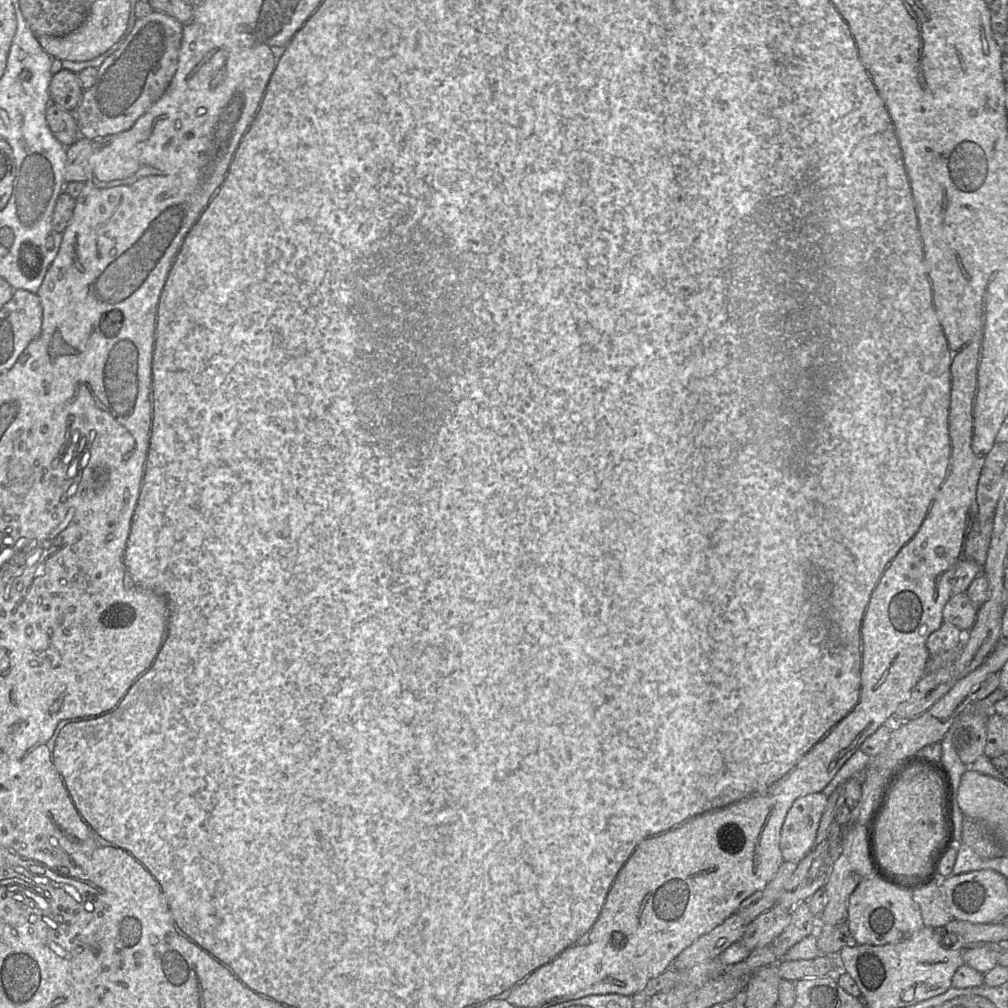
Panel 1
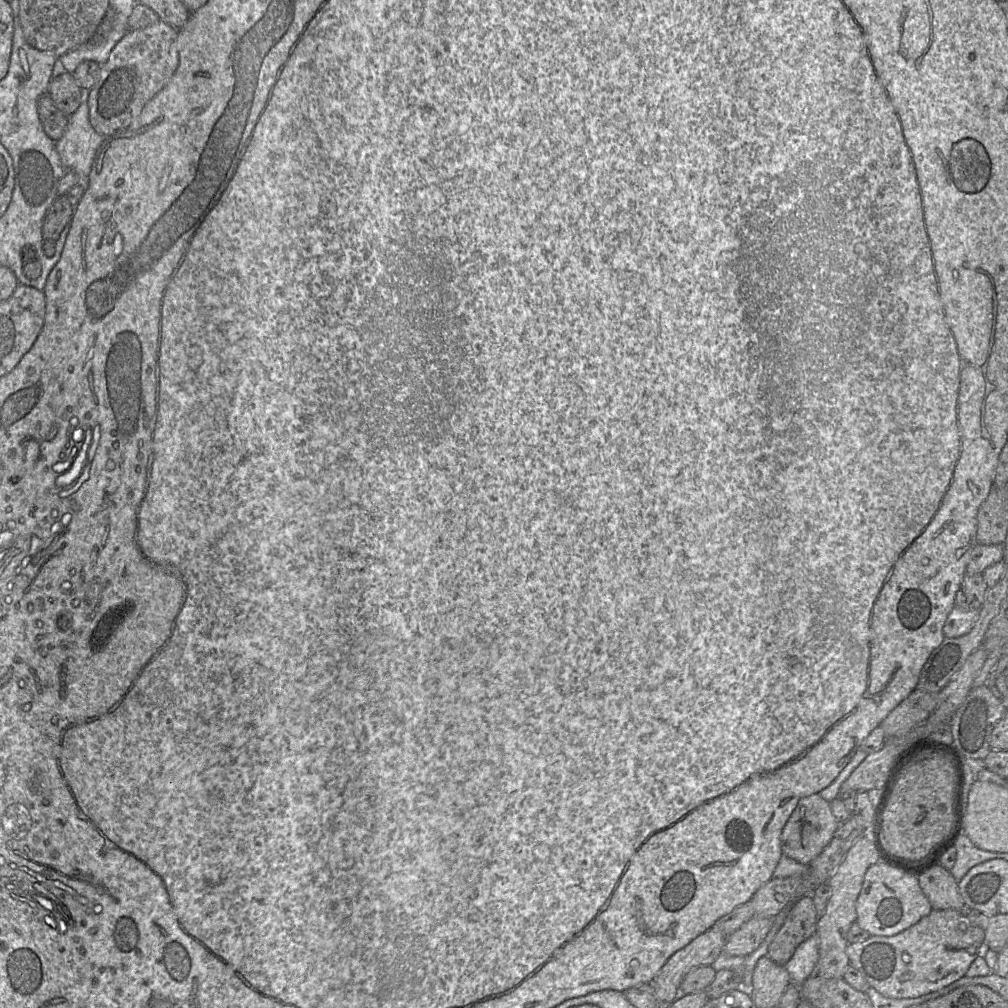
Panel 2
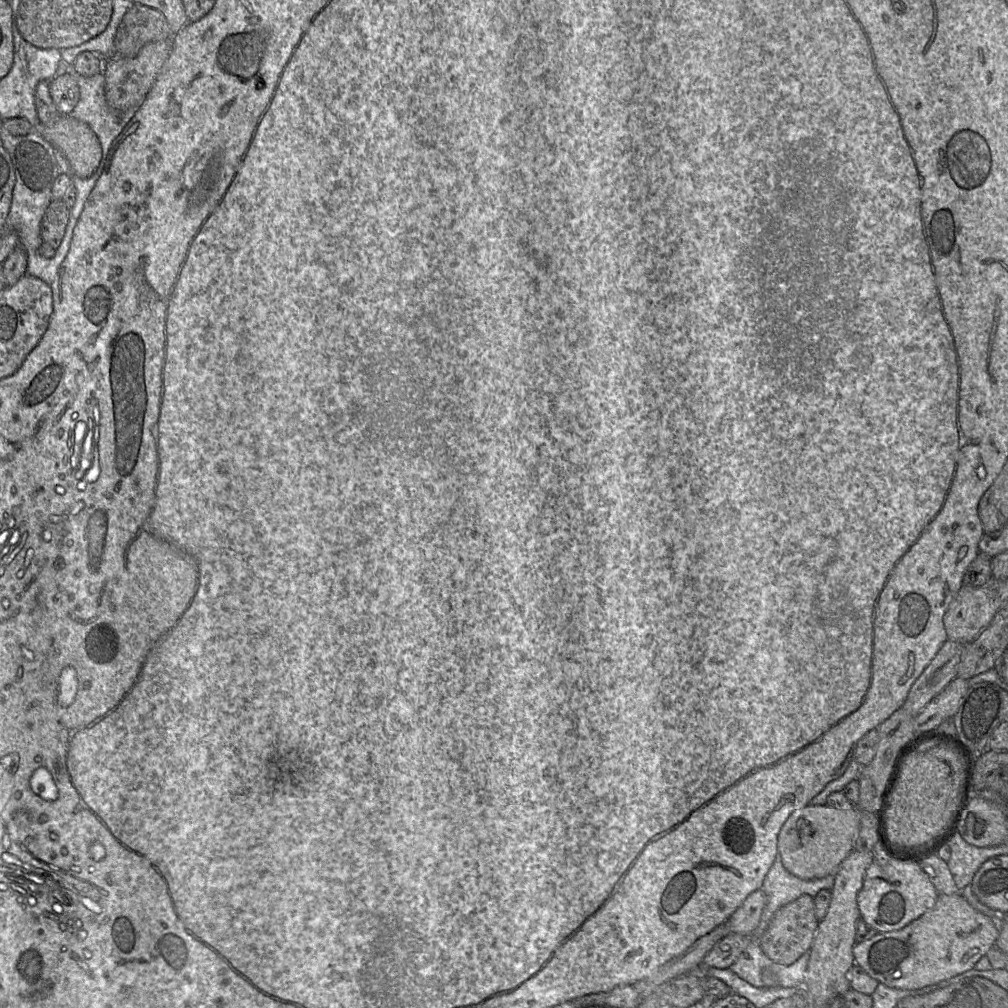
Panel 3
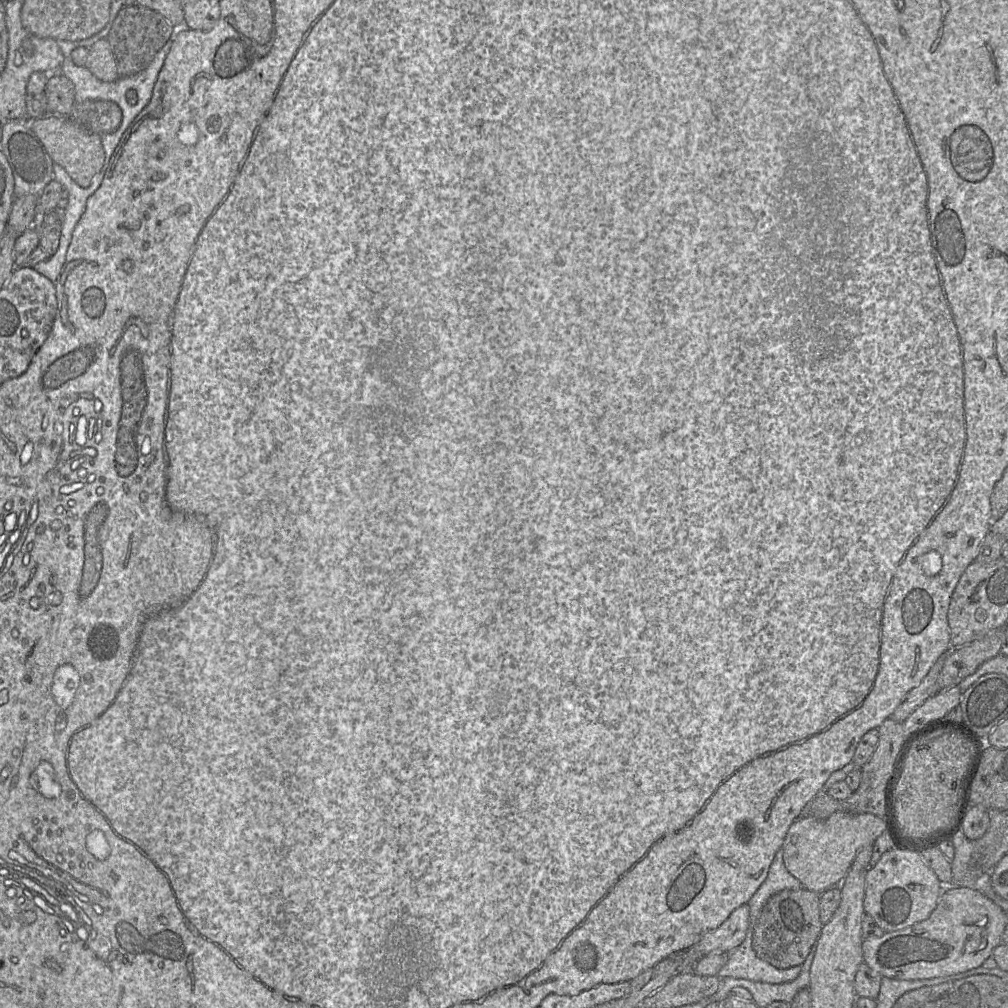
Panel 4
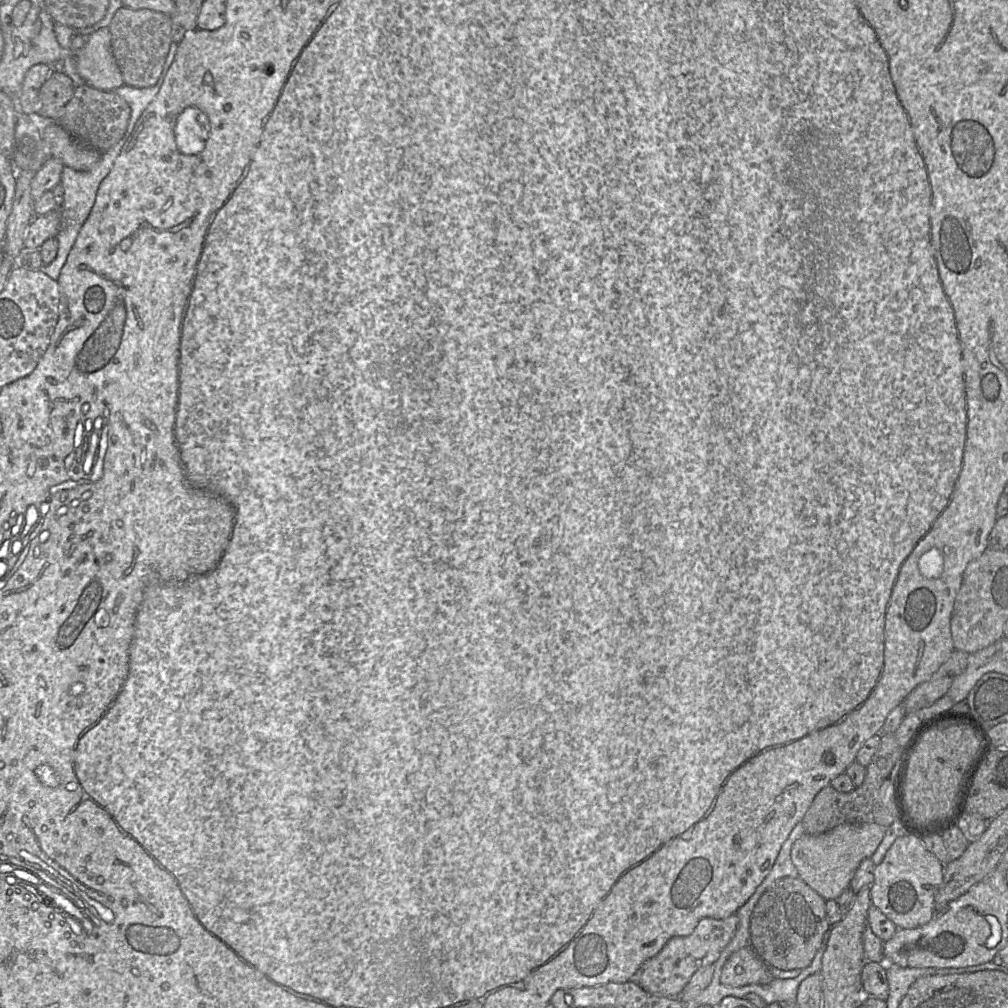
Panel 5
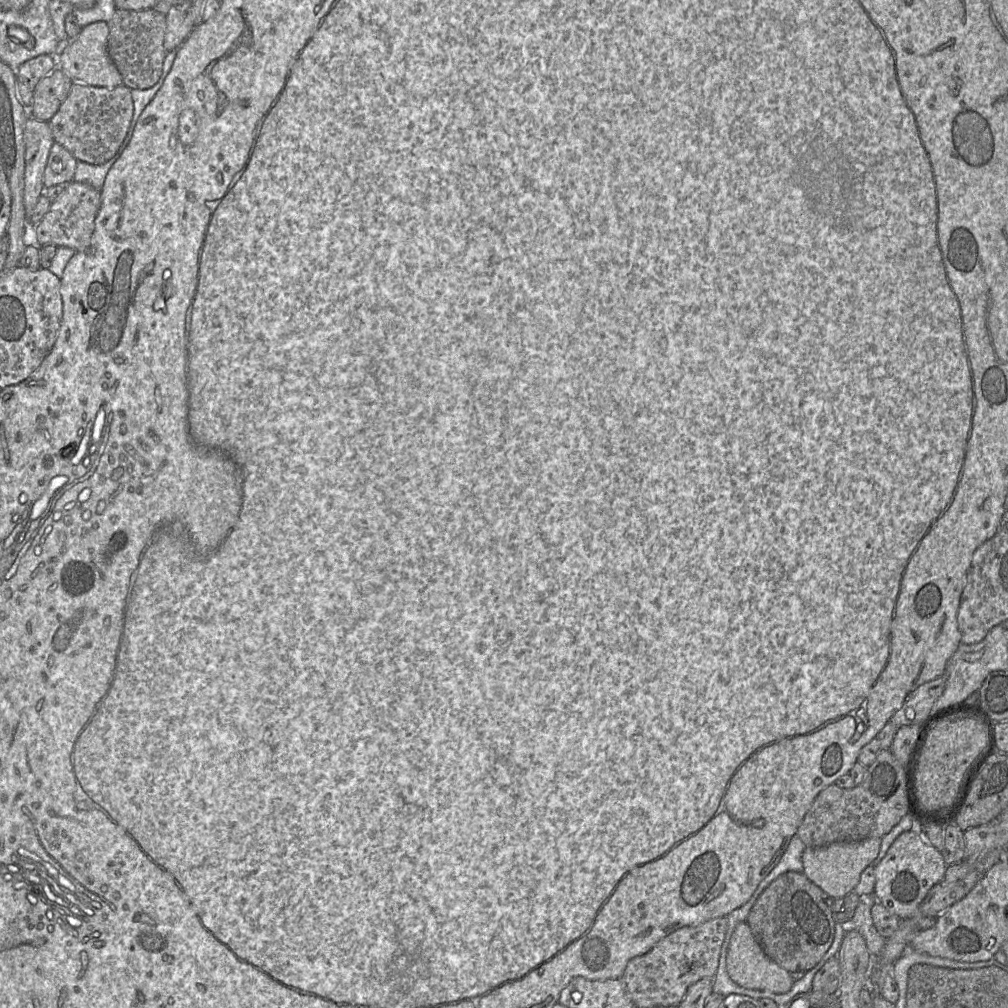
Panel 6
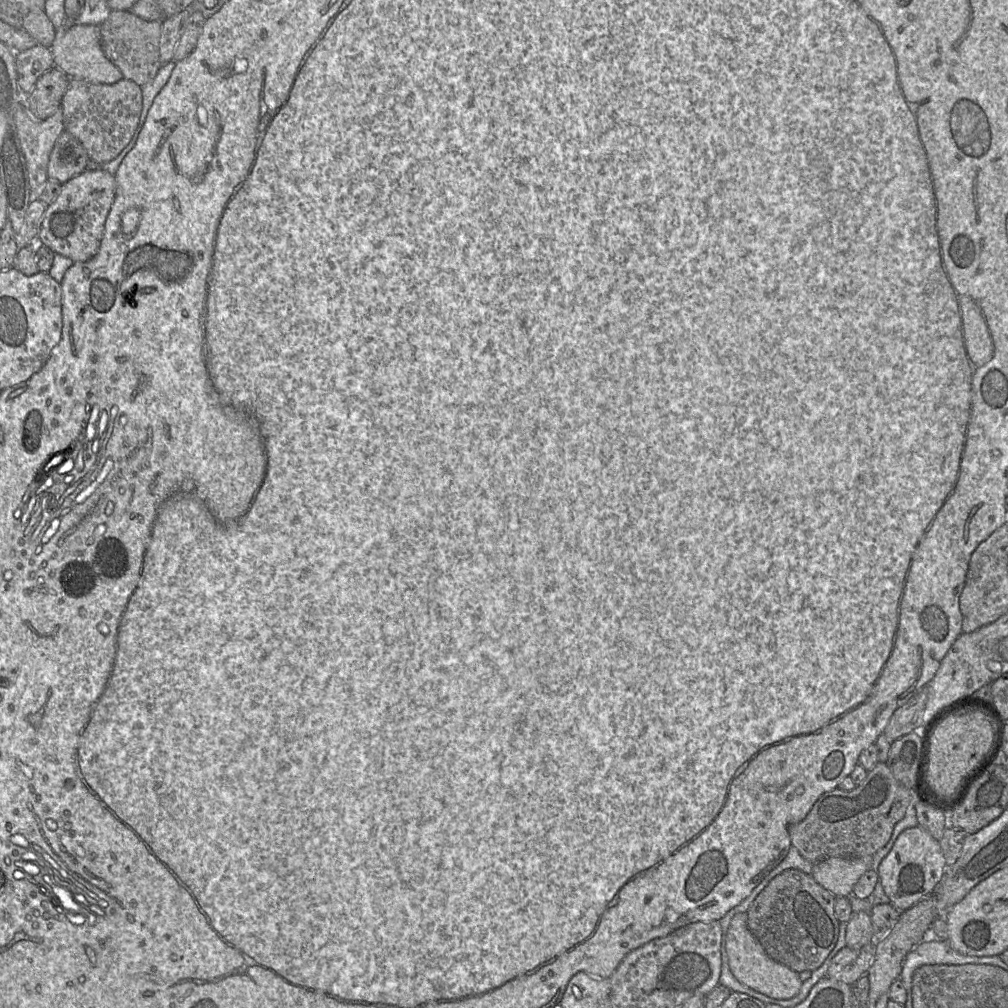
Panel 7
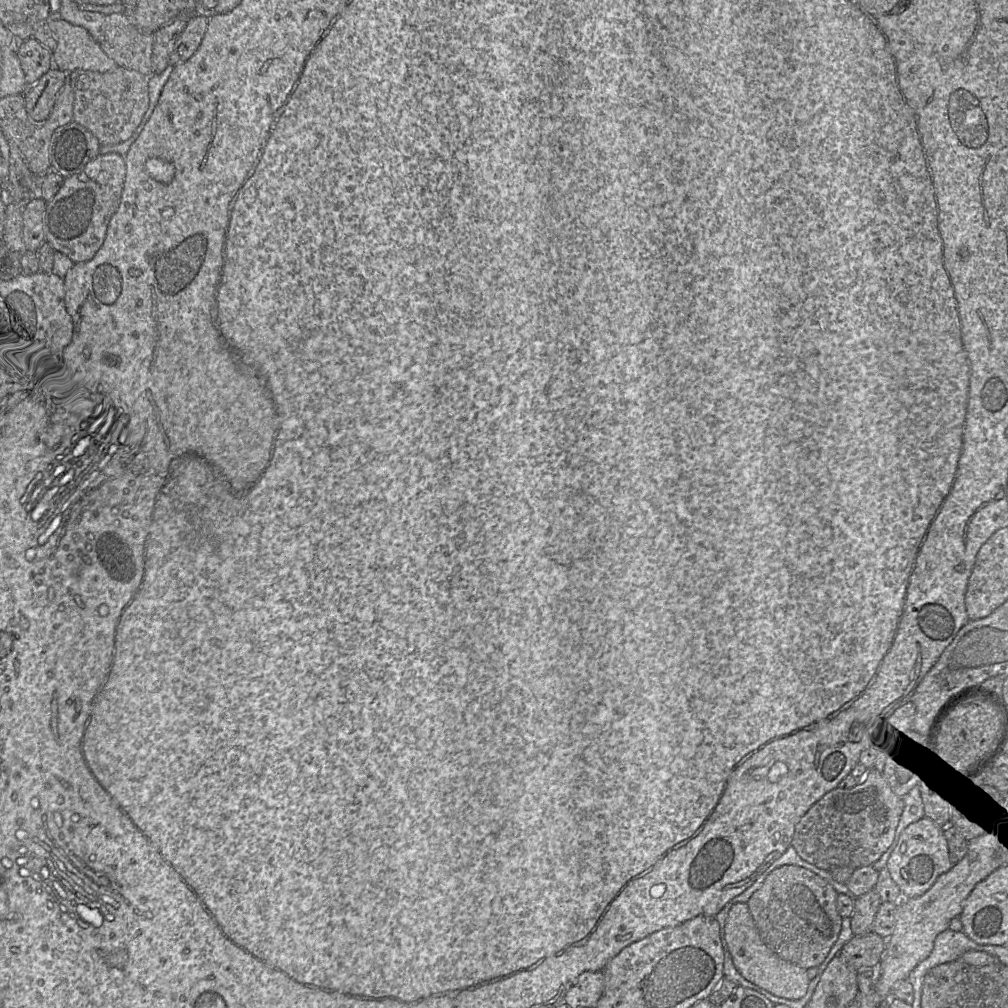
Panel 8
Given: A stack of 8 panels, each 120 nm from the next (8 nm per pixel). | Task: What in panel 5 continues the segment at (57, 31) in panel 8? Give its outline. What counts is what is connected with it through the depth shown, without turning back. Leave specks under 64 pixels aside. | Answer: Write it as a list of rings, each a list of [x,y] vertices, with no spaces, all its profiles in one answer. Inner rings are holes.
[[[108,27],[86,38],[85,47],[75,57],[79,75],[98,90],[113,91],[124,85],[123,77],[112,53]]]

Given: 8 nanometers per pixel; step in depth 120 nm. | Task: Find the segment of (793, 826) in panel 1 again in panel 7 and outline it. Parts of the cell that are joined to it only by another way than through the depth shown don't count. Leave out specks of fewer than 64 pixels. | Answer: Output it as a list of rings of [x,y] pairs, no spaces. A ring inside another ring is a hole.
[[[873,856],[831,857],[814,863],[812,877],[836,897],[846,897],[859,878],[871,868]]]

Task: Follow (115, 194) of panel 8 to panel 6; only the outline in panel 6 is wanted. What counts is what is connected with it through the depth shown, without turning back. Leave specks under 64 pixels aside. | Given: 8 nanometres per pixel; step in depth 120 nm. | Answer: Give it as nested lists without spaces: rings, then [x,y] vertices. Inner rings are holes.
[[[70,181],[65,185],[63,192],[51,203],[43,219],[32,226],[31,240],[40,247],[53,244],[56,247],[72,248],[75,252],[88,249],[100,205],[100,190],[87,183]]]

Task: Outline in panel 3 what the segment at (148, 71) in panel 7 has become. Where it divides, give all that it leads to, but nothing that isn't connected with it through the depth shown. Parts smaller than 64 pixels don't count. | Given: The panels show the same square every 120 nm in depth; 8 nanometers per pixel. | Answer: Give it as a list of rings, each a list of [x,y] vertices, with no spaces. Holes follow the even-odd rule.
[[[133,4],[117,28],[111,57],[133,58],[148,43],[171,39],[172,36],[167,20],[160,11]]]

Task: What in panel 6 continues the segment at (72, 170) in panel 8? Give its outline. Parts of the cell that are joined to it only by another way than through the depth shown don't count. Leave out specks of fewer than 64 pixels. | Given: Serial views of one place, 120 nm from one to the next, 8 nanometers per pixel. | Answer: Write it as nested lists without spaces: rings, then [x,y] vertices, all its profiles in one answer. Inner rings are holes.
[[[54,142],[43,175],[44,188],[68,184],[73,180],[77,166],[75,157],[63,146]]]

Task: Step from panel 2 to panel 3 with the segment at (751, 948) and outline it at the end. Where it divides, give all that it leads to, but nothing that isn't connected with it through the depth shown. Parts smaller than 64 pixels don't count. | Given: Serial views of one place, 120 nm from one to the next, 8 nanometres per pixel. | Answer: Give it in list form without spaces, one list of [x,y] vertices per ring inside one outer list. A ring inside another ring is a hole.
[[[729,933],[705,955],[702,965],[706,968],[729,968],[744,953],[749,943],[750,935]]]

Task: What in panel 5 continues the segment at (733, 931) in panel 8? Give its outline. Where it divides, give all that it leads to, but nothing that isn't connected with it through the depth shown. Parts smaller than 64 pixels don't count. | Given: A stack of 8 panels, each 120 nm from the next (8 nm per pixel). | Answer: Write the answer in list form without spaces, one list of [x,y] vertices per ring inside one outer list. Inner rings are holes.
[[[752,946],[735,951],[722,968],[720,981],[726,986],[769,984],[775,978],[769,966],[757,955]]]

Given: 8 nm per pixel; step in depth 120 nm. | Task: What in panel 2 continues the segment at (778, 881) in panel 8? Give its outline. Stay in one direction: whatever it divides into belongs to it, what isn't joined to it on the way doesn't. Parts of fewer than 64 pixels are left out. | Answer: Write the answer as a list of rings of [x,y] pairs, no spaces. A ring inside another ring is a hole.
[[[812,894],[801,897],[788,913],[782,927],[769,945],[767,956],[785,966],[797,947],[816,934],[818,916]]]

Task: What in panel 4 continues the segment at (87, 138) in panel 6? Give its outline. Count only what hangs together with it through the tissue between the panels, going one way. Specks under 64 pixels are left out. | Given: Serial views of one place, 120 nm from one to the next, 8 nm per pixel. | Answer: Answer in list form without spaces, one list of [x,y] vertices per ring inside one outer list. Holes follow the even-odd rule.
[[[89,100],[75,103],[68,117],[87,130],[103,135],[114,132],[119,127],[122,111],[112,101]]]

